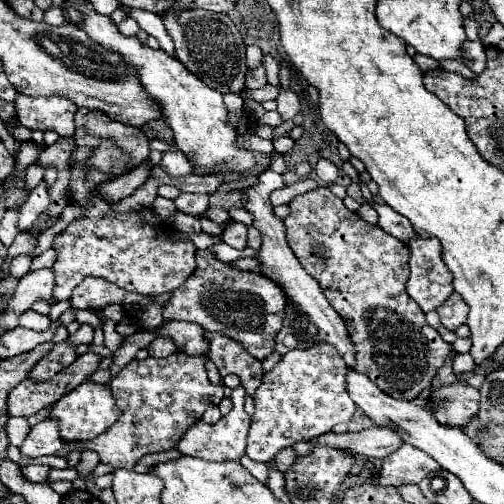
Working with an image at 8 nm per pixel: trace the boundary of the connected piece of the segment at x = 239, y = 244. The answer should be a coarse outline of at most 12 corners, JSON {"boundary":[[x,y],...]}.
{"boundary":[[229,220],[223,240],[237,250],[247,246],[247,226]]}

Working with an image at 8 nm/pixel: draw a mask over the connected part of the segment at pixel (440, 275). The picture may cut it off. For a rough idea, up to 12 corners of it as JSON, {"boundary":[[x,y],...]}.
{"boundary":[[437,238],[409,242],[407,294],[423,312],[453,292]]}

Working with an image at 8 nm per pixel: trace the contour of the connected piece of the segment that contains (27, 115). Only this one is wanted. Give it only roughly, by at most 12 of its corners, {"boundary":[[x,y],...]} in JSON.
{"boundary":[[17,96],[29,130],[73,136],[75,104],[65,97]]}

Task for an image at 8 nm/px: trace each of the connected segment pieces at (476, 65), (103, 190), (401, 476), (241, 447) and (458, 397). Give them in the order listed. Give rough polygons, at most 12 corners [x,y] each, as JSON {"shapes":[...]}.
{"shapes":[[[477,40],[463,44],[465,64],[485,70],[485,46]],[[153,162],[99,184],[99,196],[117,202],[149,176]],[[403,444],[383,460],[379,484],[419,484],[441,466]],[[243,388],[217,424],[193,424],[179,452],[203,460],[245,456],[251,418]],[[445,384],[431,390],[435,420],[465,426],[479,410],[479,392]]]}

